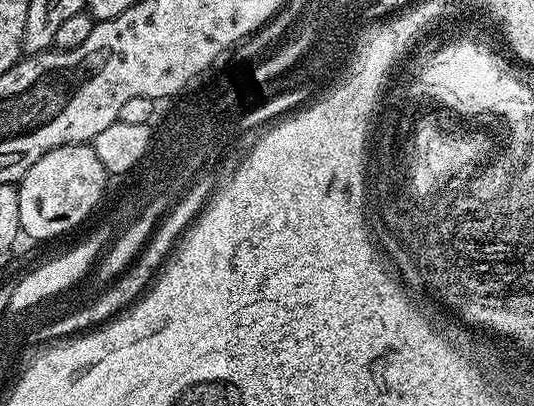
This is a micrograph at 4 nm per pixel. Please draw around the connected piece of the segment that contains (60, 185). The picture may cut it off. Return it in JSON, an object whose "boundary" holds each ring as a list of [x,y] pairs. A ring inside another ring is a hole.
{"boundary":[[[89,143],[65,144],[53,148],[40,162],[36,162],[22,175],[17,185],[20,198],[20,226],[25,235],[30,235],[36,242],[46,242],[46,218],[48,212],[56,212],[56,218],[66,218],[66,212],[85,214],[89,217],[97,206],[102,191],[106,188],[108,173],[106,167],[96,158]]]}

